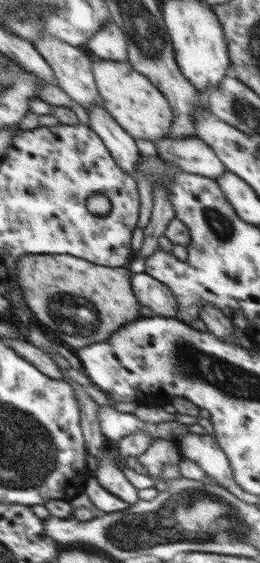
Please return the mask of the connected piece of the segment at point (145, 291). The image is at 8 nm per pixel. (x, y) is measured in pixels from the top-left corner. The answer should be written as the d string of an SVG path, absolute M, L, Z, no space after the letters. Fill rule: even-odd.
M137 273L131 277L133 291L141 306L152 309L157 316L175 318L178 307L172 289L147 273Z

